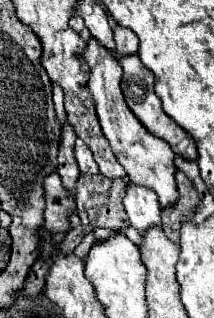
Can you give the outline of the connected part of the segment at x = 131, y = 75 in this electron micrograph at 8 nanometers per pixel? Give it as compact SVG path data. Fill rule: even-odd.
M121 56L119 58L121 68L123 68L123 80L121 80L121 90L125 96L125 102L129 106L129 110L137 116L137 120L147 128L147 132L151 132L157 138L163 138L177 156L187 158L187 160L197 160L197 148L193 138L181 128L177 126L161 108L161 102L157 98L157 94L153 92L153 72L147 70L143 66L143 62L139 60L139 56Z

